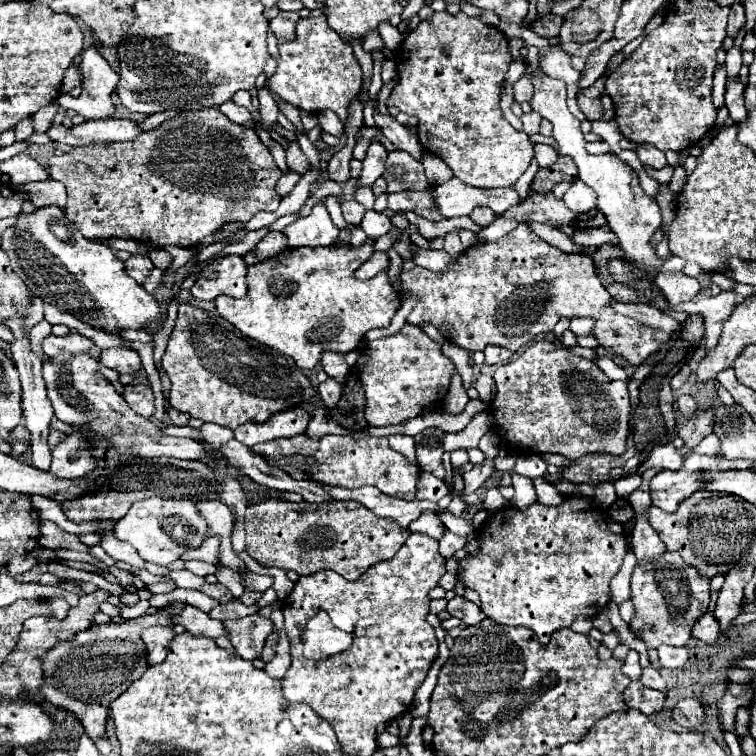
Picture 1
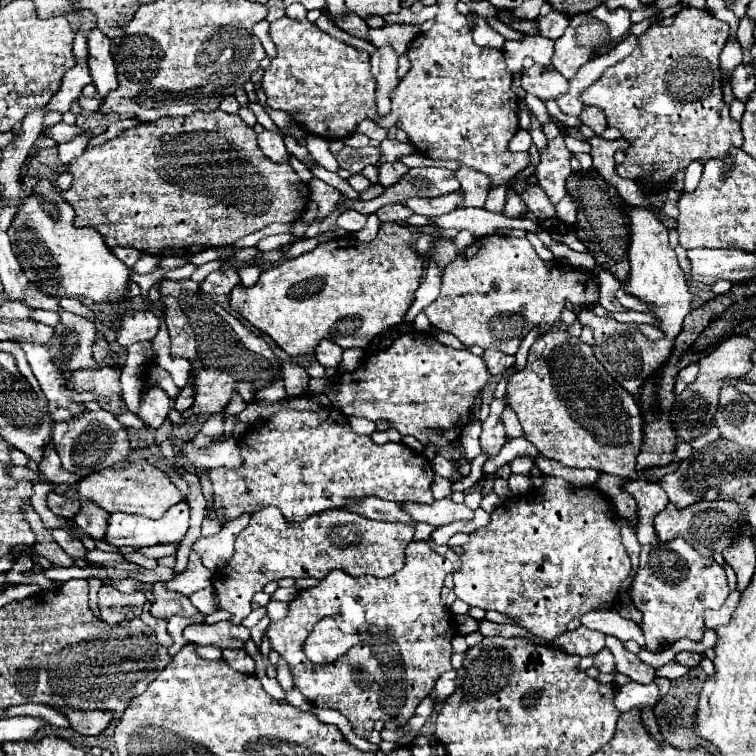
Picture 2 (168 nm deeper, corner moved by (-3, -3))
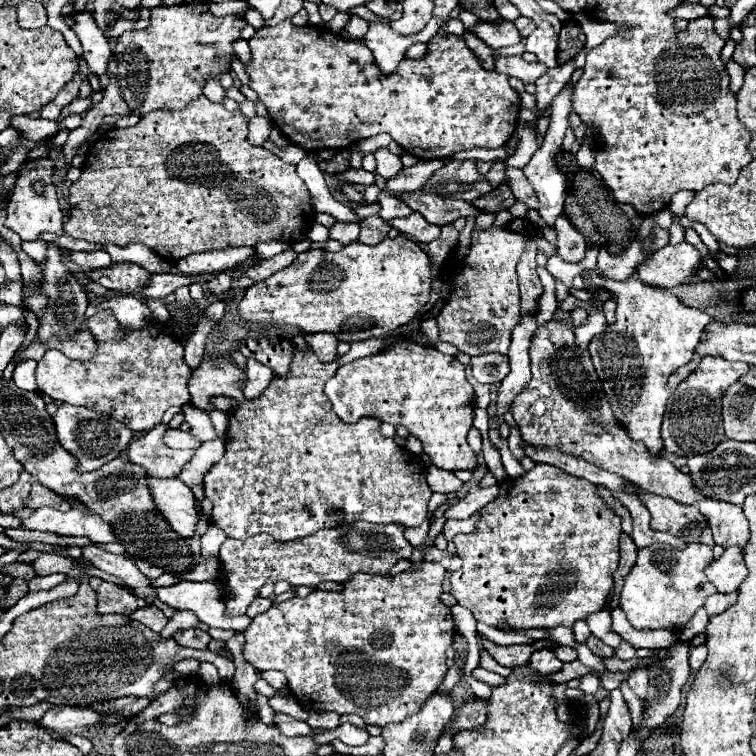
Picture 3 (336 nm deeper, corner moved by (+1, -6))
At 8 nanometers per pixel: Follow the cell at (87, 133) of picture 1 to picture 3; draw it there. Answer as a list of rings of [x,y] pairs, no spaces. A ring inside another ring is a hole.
[[[13,116],[11,126],[31,142],[41,142],[45,138],[53,138],[57,134],[57,122],[51,120],[33,120],[27,116]]]

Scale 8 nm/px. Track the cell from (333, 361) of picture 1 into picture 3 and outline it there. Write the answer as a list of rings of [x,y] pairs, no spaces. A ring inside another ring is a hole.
[[[317,332],[317,334],[305,334],[305,342],[315,352],[315,356],[321,362],[331,362],[337,354],[337,338],[329,332]]]

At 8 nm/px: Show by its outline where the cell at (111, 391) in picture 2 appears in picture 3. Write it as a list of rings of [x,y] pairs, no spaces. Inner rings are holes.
[[[103,310],[103,312],[97,312],[95,316],[91,316],[87,326],[97,342],[95,356],[91,360],[69,360],[59,350],[45,352],[45,356],[39,360],[37,372],[35,372],[41,394],[49,396],[55,402],[87,406],[95,412],[109,414],[111,418],[119,420],[133,432],[149,432],[151,428],[155,428],[161,422],[167,408],[183,406],[189,402],[187,382],[189,382],[193,370],[183,360],[183,356],[185,356],[183,344],[173,338],[173,332],[167,328],[167,324],[157,322],[157,324],[141,328],[141,330],[125,330],[115,320],[111,310]]]

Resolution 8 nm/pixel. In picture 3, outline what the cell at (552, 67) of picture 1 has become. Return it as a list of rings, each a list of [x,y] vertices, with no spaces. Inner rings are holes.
[[[479,20],[473,28],[469,28],[477,38],[481,38],[487,46],[491,48],[501,48],[501,46],[513,46],[523,42],[521,34],[517,32],[513,22],[483,22]]]

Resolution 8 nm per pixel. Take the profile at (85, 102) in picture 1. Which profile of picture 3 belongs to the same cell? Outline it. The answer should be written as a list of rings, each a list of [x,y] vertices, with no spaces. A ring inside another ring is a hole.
[[[87,10],[75,12],[75,22],[71,28],[75,30],[75,34],[79,36],[83,44],[83,58],[87,60],[91,72],[97,76],[105,74],[107,62],[111,58],[111,48],[109,48],[109,40],[105,32],[99,30],[91,12]]]

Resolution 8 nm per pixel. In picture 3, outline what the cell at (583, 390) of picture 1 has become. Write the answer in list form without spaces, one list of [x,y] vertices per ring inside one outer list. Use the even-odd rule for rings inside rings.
[[[549,320],[547,324],[539,326],[531,340],[529,354],[533,378],[511,404],[513,418],[525,442],[535,444],[537,448],[555,448],[573,454],[607,472],[619,474],[657,496],[669,496],[681,504],[691,504],[707,518],[715,544],[721,544],[723,548],[745,548],[749,540],[749,524],[741,506],[703,496],[693,486],[689,474],[677,470],[665,456],[651,456],[641,442],[633,442],[625,428],[619,428],[601,390],[591,356],[589,352],[577,348],[571,328],[557,320]]]

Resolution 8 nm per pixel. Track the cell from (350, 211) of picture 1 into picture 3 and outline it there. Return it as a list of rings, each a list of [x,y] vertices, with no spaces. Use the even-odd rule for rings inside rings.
[[[337,222],[331,228],[331,234],[329,234],[331,240],[337,240],[337,242],[341,242],[345,246],[355,242],[357,236],[359,236],[359,224],[345,224],[345,222]]]

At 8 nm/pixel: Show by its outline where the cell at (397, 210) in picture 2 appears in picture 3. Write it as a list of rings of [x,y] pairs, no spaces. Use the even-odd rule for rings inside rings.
[[[369,216],[361,222],[361,234],[359,234],[359,242],[369,244],[369,246],[377,246],[387,234],[389,234],[391,226],[389,222],[385,222],[379,216]]]

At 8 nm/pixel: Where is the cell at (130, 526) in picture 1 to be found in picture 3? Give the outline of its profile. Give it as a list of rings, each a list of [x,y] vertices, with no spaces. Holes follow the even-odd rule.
[[[37,508],[31,516],[21,520],[25,530],[39,530],[39,532],[55,532],[61,536],[85,536],[97,544],[115,542],[115,534],[111,524],[103,522],[97,514],[79,512],[75,508],[67,512],[59,512],[55,508]]]

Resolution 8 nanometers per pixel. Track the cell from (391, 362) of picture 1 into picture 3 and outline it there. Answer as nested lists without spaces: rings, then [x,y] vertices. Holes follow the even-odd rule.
[[[399,342],[379,354],[343,364],[337,374],[325,384],[325,394],[343,422],[355,422],[363,416],[371,416],[393,426],[405,426],[423,442],[423,452],[431,456],[437,468],[449,472],[477,468],[477,454],[467,444],[467,432],[473,426],[473,386],[465,378],[465,366],[453,356],[441,354],[435,348],[419,342]]]

